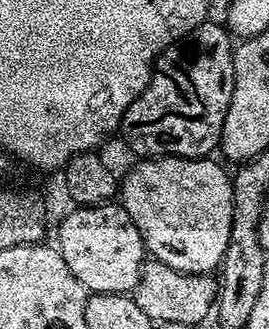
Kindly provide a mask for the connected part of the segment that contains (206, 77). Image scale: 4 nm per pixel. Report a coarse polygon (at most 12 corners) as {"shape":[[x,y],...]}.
{"shape":[[202,22],[123,114],[144,158],[216,153],[233,38]]}

